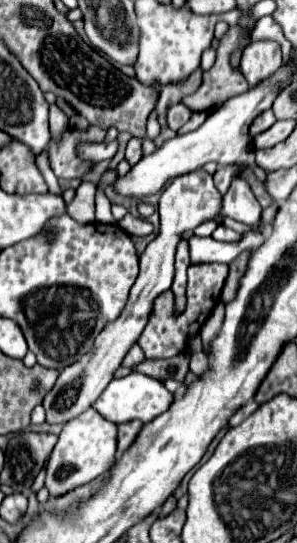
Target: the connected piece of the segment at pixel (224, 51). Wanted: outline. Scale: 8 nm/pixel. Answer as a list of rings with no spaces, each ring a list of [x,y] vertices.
[[[230,26],[226,34],[220,38],[220,44],[216,48],[216,62],[210,70],[202,74],[200,88],[182,98],[182,104],[188,106],[192,112],[206,112],[214,104],[220,104],[236,94],[242,94],[248,88],[246,78],[242,72],[234,72],[230,68],[230,52],[238,48],[242,42],[242,34],[238,26]]]

